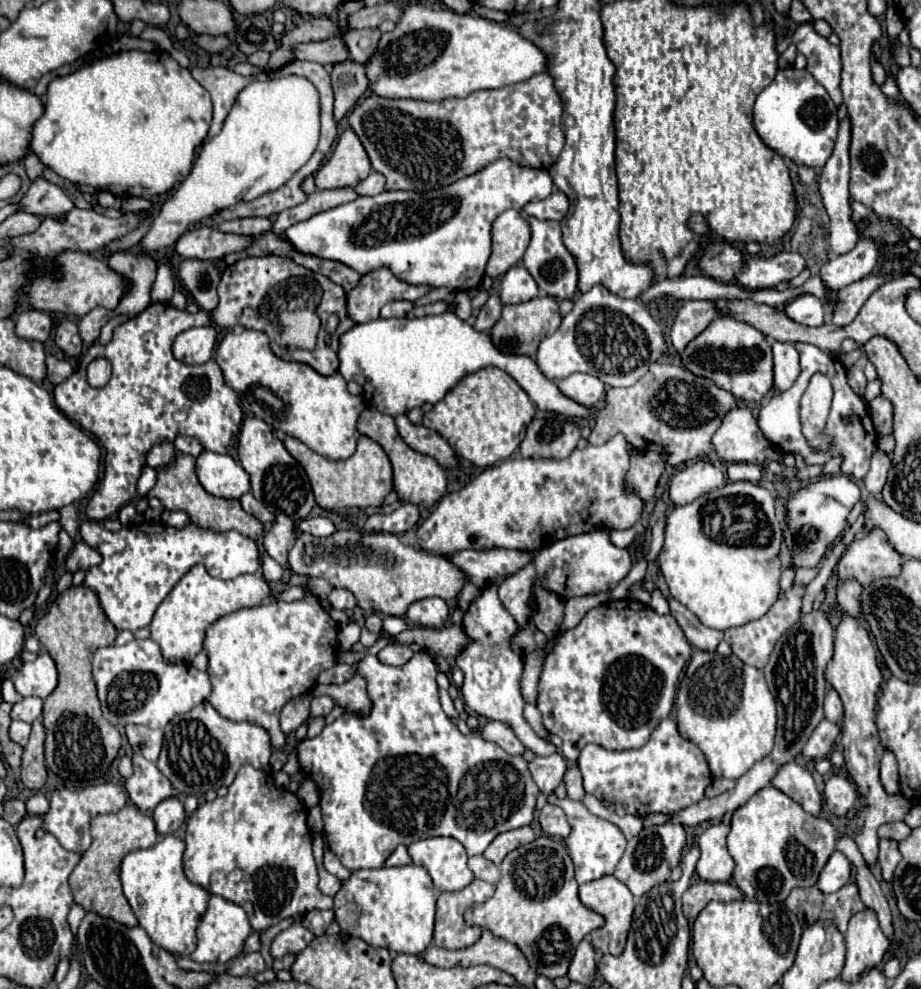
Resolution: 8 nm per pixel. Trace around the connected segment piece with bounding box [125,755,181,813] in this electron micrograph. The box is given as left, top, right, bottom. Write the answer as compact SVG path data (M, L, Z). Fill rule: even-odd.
M133 755L133 775L125 781L125 789L129 793L129 799L143 811L149 813L159 805L159 801L165 801L167 797L181 797L181 793L159 773L157 765L147 761L145 757Z

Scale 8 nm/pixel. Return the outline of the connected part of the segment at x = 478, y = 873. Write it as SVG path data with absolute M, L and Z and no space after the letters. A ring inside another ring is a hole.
M469 857L469 869L477 879L483 879L487 883L497 883L499 881L499 869L485 857Z

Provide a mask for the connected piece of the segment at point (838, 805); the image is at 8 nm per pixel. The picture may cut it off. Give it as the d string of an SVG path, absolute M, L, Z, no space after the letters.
M833 775L827 783L825 783L825 803L829 807L831 813L835 815L847 815L849 809L853 809L855 801L857 801L857 793L855 787L839 775Z

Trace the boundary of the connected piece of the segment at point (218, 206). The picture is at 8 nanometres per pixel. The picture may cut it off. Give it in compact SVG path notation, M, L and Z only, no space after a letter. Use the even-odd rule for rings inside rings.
M287 75L279 79L253 81L251 85L247 85L235 99L235 105L231 107L221 133L203 143L187 179L177 187L173 195L167 197L159 215L153 217L149 233L141 239L143 251L151 253L161 247L173 245L179 235L183 235L189 227L201 223L203 219L215 217L223 209L233 207L239 201L253 201L257 197L263 197L263 193L271 193L283 187L311 159L311 153L319 143L319 113L319 93L315 85L311 85L311 81L307 81L305 77Z

